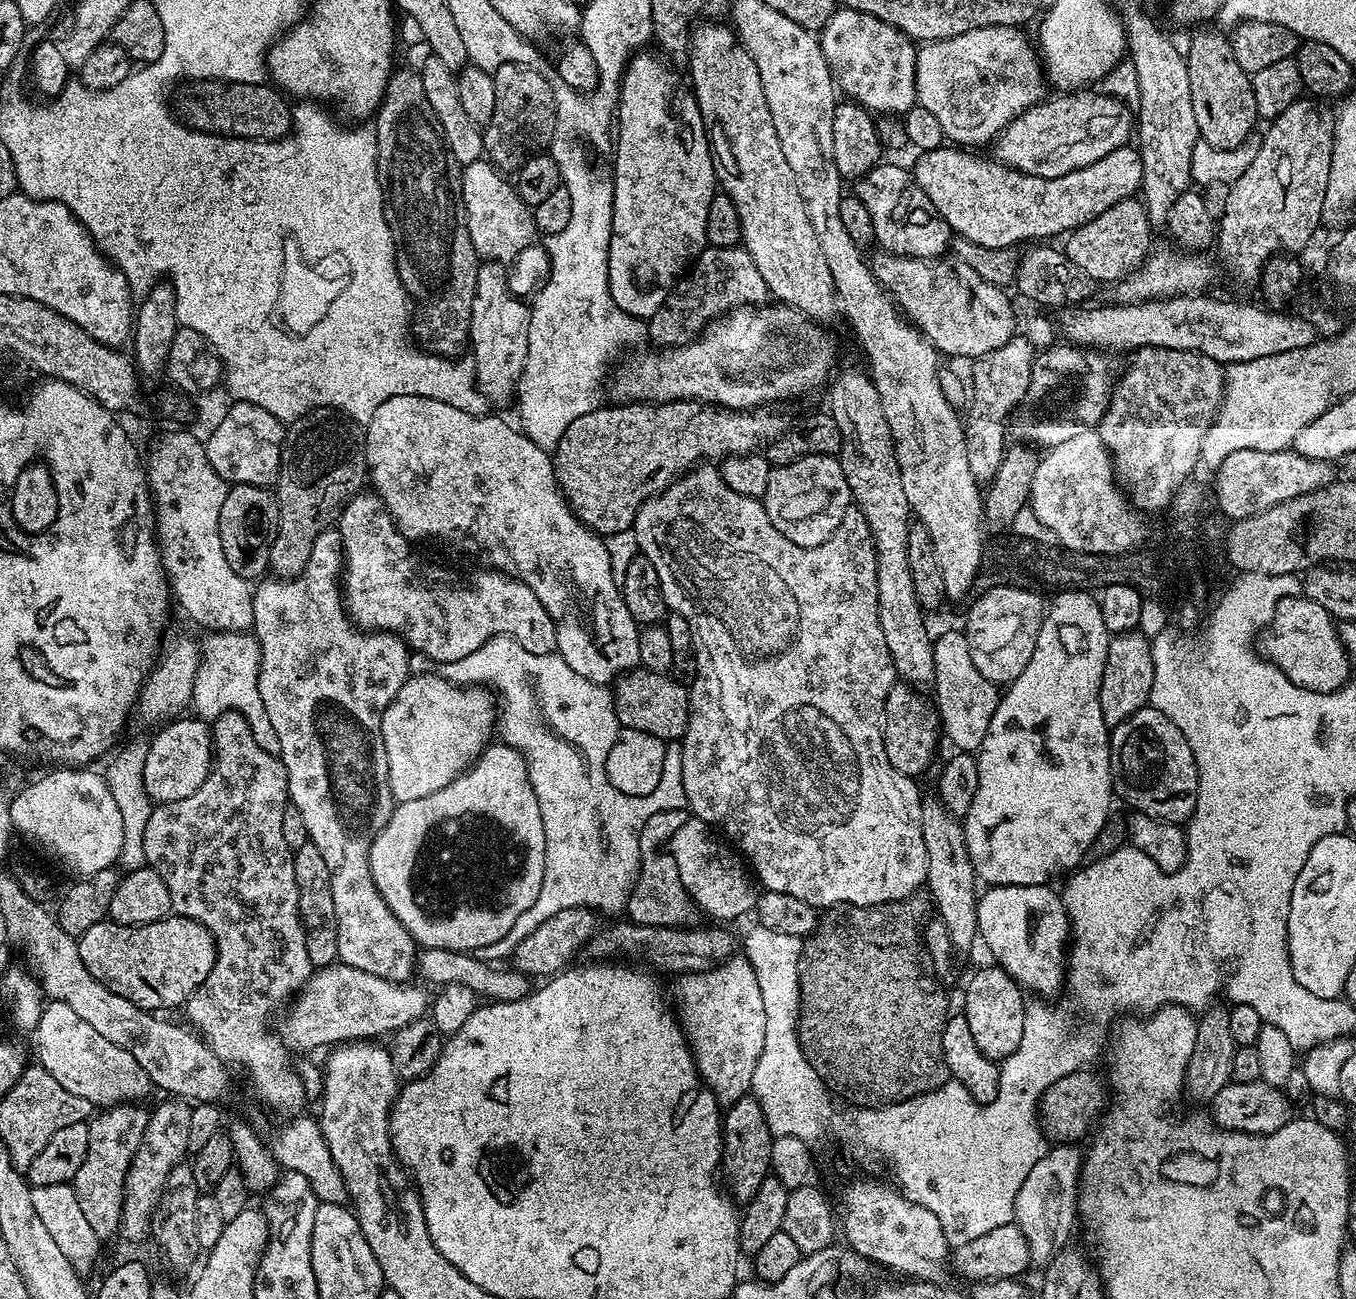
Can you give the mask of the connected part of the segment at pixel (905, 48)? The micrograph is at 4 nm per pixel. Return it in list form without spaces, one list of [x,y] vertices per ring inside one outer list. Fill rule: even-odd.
[[[837,7],[829,16],[826,26],[821,28],[818,39],[822,54],[830,66],[839,91],[845,97],[855,98],[865,108],[879,112],[897,112],[903,114],[917,107],[916,99],[916,53],[917,45],[902,30],[874,18],[874,14],[860,12],[856,8]]]

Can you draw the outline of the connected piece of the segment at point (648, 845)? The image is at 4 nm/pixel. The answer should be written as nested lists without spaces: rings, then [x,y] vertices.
[[[671,808],[668,812],[659,812],[650,817],[646,826],[642,826],[640,835],[640,875],[636,877],[636,885],[628,896],[626,916],[631,923],[652,925],[654,927],[688,926],[698,909],[692,895],[682,886],[682,878],[678,874],[678,862],[674,862],[670,845],[674,838],[674,830],[682,826],[690,818],[684,808]]]

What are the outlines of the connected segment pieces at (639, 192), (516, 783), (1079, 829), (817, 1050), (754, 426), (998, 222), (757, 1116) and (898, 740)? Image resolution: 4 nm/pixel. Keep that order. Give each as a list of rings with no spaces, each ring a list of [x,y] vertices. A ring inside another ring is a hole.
[[[636,56],[629,59],[624,74],[620,78],[620,94],[618,97],[618,131],[614,136],[614,148],[616,144],[616,161],[612,164],[610,179],[612,181],[612,233],[610,234],[610,250],[608,251],[608,285],[614,302],[626,314],[641,318],[651,318],[666,302],[666,298],[678,281],[685,275],[686,269],[695,261],[696,257],[704,251],[708,244],[706,234],[706,218],[710,210],[710,202],[718,192],[716,178],[716,165],[711,147],[708,143],[708,134],[704,131],[704,120],[696,105],[695,95],[690,91],[689,85],[680,81],[680,76],[672,68],[667,68],[661,57]]]
[[[492,742],[485,747],[477,760],[464,769],[459,776],[440,790],[434,790],[434,794],[426,794],[426,798],[414,798],[410,802],[399,802],[393,807],[391,816],[372,838],[372,845],[368,851],[370,862],[370,874],[374,886],[382,894],[386,906],[406,926],[406,930],[416,939],[421,949],[441,948],[442,950],[454,950],[476,954],[486,946],[498,942],[522,918],[526,910],[534,904],[534,898],[538,898],[538,890],[542,890],[542,878],[546,874],[546,830],[542,830],[542,814],[538,811],[538,798],[534,798],[534,786],[530,786],[528,777],[528,763],[524,761],[517,748],[511,748],[503,742]]]
[[[1060,590],[1053,596],[1056,597],[1047,605],[1044,621],[1038,630],[1038,642],[1034,646],[1034,654],[1030,662],[1026,662],[1026,670],[1022,670],[1022,674],[1018,674],[1018,678],[1007,685],[1006,691],[1001,695],[998,710],[994,710],[990,718],[986,738],[982,738],[976,756],[978,791],[974,793],[974,802],[970,802],[970,810],[962,818],[966,834],[966,850],[970,850],[970,862],[974,866],[977,877],[988,886],[1047,885],[1055,876],[1062,875],[1063,877],[1079,869],[1085,863],[1094,838],[1098,838],[1098,830],[1102,830],[1102,826],[1110,818],[1111,812],[1108,811],[1112,808],[1112,800],[1114,801],[1110,726],[1102,718],[1102,702],[1100,701],[1102,674],[1108,661],[1110,633],[1106,630],[1106,622],[1102,622],[1099,599],[1091,591]]]
[[[913,894],[905,900],[896,900],[893,904],[875,904],[874,906],[854,906],[837,904],[829,908],[817,919],[812,935],[804,940],[804,949],[798,958],[798,986],[800,987],[800,1020],[796,1023],[796,1032],[800,1036],[800,1045],[814,1070],[837,1093],[845,1092],[860,1108],[885,1108],[898,1102],[913,1100],[927,1092],[938,1090],[949,1080],[948,1067],[942,1054],[942,1030],[950,1015],[948,996],[940,988],[941,977],[935,970],[934,962],[924,944],[922,925],[929,919],[930,900],[927,895]]]
[[[671,400],[668,404],[620,402],[612,406],[616,408],[608,407],[601,406],[574,418],[551,453],[556,485],[563,492],[573,514],[591,532],[605,538],[616,536],[627,528],[629,531],[635,525],[636,515],[644,501],[670,487],[676,477],[701,462],[720,462],[725,457],[755,453],[760,443],[763,445],[771,441],[785,427],[783,418],[768,406],[737,410],[702,404],[699,400]]]
[[[941,146],[919,153],[920,161],[914,167],[914,175],[926,198],[934,202],[938,214],[950,225],[953,233],[956,236],[965,236],[970,242],[978,242],[978,246],[1010,248],[1020,246],[1023,240],[1044,242],[1047,241],[1044,240],[1047,236],[1063,237],[1103,213],[1100,208],[1088,208],[1088,172],[1078,169],[1058,178],[1042,178],[1019,172],[1017,168],[1001,164],[995,158],[983,160],[982,157],[971,156],[968,152],[971,151],[961,150],[956,146]]]
[[[749,1094],[738,1098],[738,1102],[727,1105],[726,1111],[722,1116],[722,1135],[724,1138],[724,1150],[722,1153],[722,1180],[726,1185],[727,1191],[730,1193],[733,1201],[747,1202],[754,1198],[754,1194],[758,1194],[758,1186],[762,1186],[762,1182],[772,1171],[772,1163],[770,1162],[770,1150],[772,1149],[772,1141],[774,1139],[770,1126],[766,1126],[766,1114],[762,1114],[762,1106],[756,1101],[756,1097]]]
[[[897,682],[893,684],[884,703],[886,758],[890,758],[890,766],[894,766],[894,770],[913,778],[920,778],[931,766],[936,743],[942,740],[942,725],[937,709],[920,696],[923,695],[911,684]]]

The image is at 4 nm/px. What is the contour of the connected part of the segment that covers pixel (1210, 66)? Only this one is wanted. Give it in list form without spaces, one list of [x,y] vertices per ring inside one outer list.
[[[1215,31],[1198,33],[1192,45],[1186,48],[1190,102],[1194,102],[1194,122],[1198,122],[1200,139],[1218,150],[1230,150],[1248,141],[1258,117],[1252,77],[1238,66],[1229,37],[1223,31]]]

